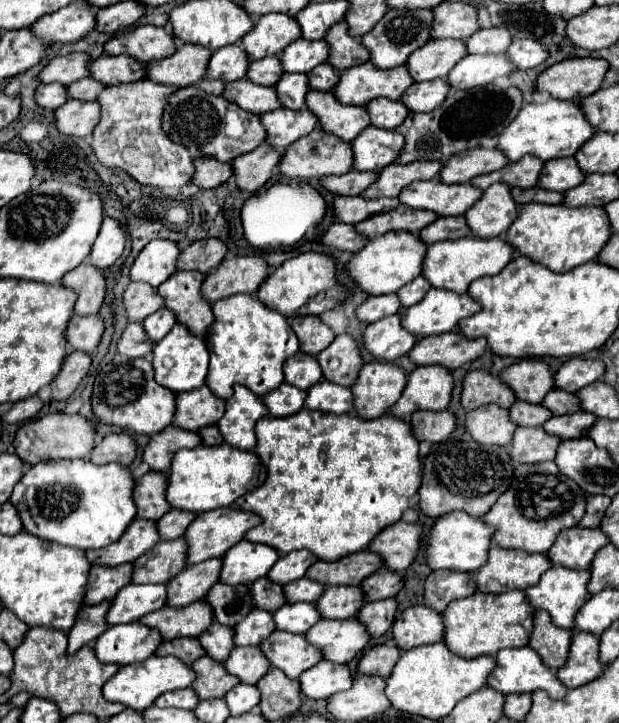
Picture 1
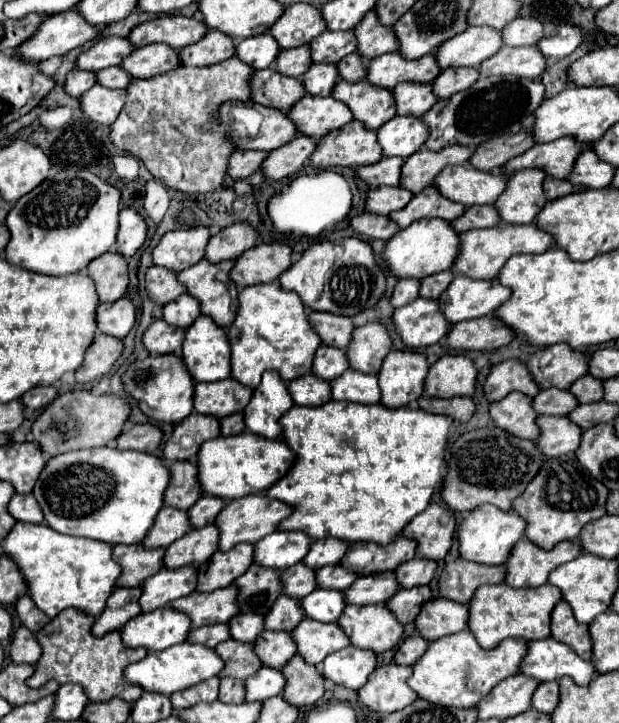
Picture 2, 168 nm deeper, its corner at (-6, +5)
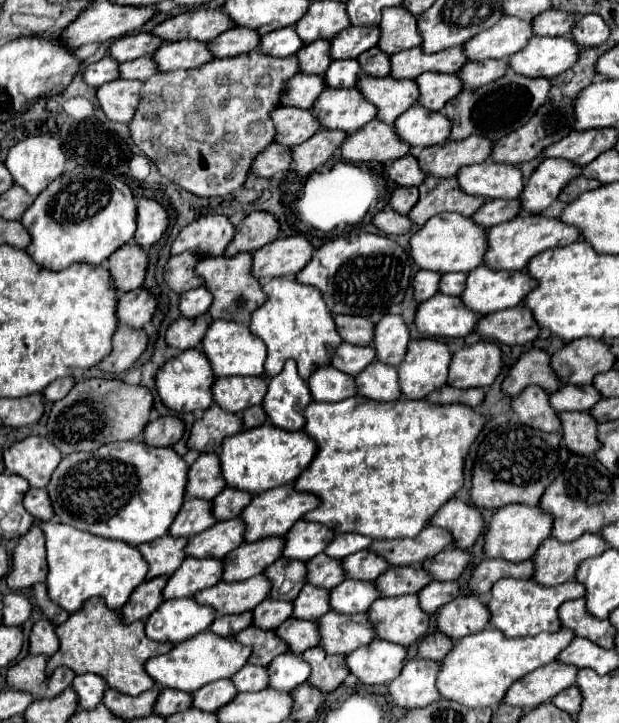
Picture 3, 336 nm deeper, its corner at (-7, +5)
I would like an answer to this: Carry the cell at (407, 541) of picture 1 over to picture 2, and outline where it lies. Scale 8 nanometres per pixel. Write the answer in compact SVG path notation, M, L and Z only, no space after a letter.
M430 504L428 510L420 512L404 530L404 538L416 542L416 556L436 560L444 558L452 546L452 536L456 530L454 516L442 504Z

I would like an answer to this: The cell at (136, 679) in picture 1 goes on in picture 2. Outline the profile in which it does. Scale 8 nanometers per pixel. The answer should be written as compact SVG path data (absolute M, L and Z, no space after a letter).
M174 644L172 648L166 648L162 652L150 652L146 658L142 658L136 664L130 664L124 668L124 680L128 684L140 686L144 692L158 692L158 694L174 694L178 690L190 688L198 682L204 682L212 676L216 676L224 668L224 662L218 654L214 654L212 648L206 648L202 644Z

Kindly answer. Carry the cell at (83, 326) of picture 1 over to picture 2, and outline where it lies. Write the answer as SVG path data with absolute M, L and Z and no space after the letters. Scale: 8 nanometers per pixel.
M120 298L112 304L98 304L96 308L96 324L98 332L112 334L116 338L124 338L136 318L136 308L128 298Z

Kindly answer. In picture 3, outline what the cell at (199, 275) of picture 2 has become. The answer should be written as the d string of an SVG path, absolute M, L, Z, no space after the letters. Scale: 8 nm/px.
M237 254L237 256L205 256L197 264L197 274L205 278L205 286L209 286L213 294L213 306L209 308L209 314L213 320L233 320L233 322L243 322L249 324L249 318L253 310L263 306L267 300L265 292L261 290L259 280L251 274L251 264L253 264L253 254Z

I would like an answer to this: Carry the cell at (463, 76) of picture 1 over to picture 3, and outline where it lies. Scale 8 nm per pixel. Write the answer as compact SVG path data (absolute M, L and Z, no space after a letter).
M535 36L517 54L509 58L509 66L529 78L551 78L569 70L581 54L581 46L565 36Z

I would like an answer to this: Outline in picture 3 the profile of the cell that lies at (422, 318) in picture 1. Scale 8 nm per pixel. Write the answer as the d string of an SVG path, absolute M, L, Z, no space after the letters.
M479 266L469 272L465 292L461 294L467 308L479 314L491 314L497 310L513 308L523 302L523 298L537 286L535 278L523 272L489 270Z

